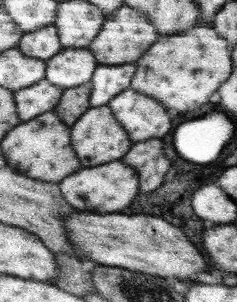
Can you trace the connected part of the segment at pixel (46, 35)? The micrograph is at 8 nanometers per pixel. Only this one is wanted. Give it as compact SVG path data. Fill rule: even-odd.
M54 25L40 28L31 32L25 32L24 37L17 46L27 57L48 60L61 51L58 33Z

